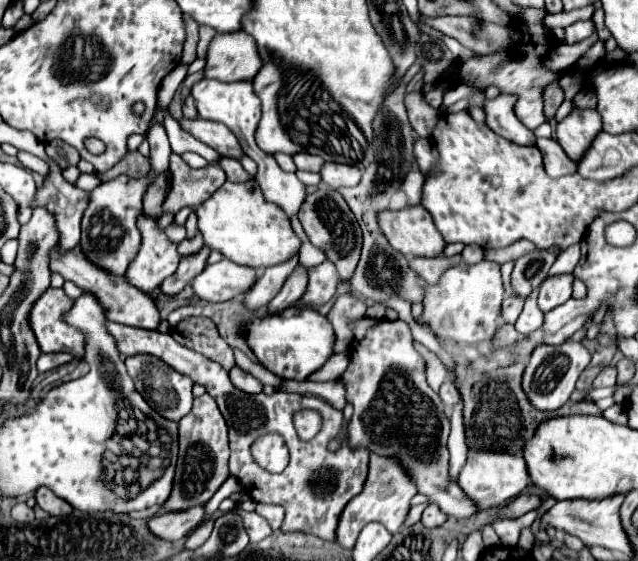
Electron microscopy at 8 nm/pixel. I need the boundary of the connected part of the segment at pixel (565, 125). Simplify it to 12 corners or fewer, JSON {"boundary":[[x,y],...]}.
{"boundary":[[573,109],[557,141],[579,161],[601,127],[597,109]]}

